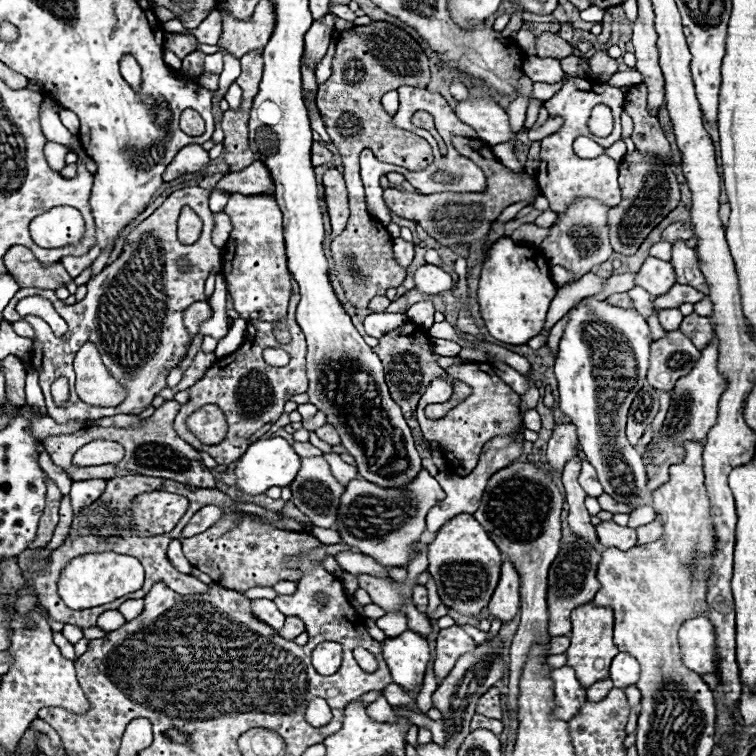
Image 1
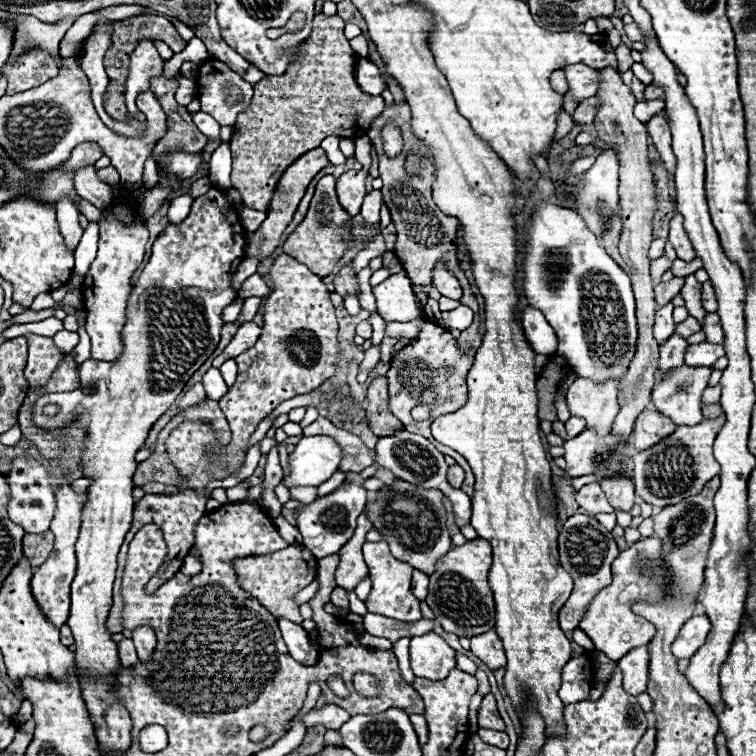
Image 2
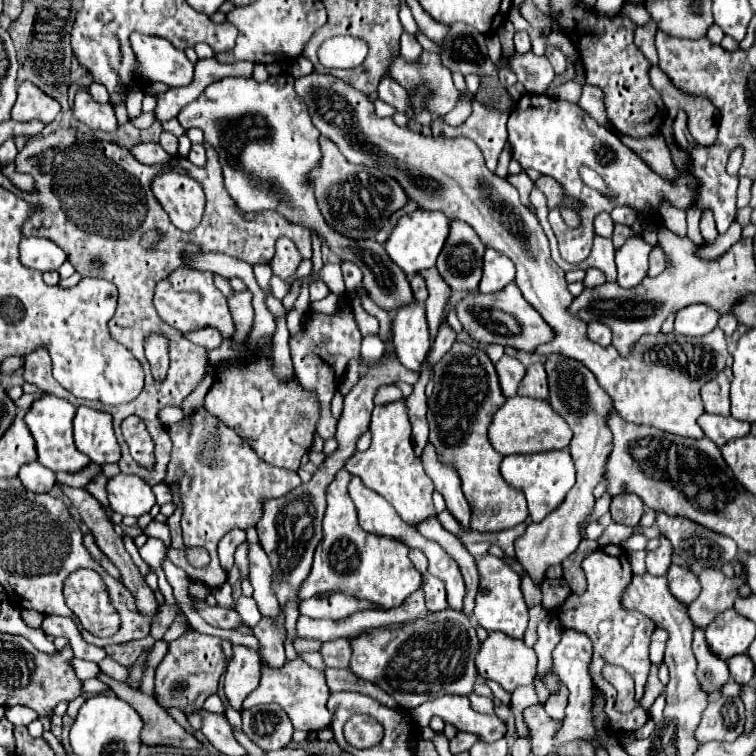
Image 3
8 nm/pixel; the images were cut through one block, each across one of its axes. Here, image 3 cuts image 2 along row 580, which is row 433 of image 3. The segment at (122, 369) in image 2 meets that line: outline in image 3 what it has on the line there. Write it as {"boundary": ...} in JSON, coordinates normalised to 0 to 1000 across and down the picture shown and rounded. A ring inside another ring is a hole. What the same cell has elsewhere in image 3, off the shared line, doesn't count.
{"boundary":[[[106,537],[98,550],[98,585],[122,611],[140,614],[159,608],[159,590],[148,569],[148,550]]]}

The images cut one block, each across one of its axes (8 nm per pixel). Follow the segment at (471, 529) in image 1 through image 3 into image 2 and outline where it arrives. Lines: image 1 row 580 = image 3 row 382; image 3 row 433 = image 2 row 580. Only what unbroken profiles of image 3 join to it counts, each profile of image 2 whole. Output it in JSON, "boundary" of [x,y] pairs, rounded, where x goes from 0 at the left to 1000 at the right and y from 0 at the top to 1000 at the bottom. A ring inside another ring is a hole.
{"boundary":[[[640,712],[619,714],[577,743],[577,754],[569,762],[569,778],[563,796],[574,810],[574,820],[603,841],[632,841],[653,828],[653,788],[646,775],[646,754],[651,746],[651,725]]]}

